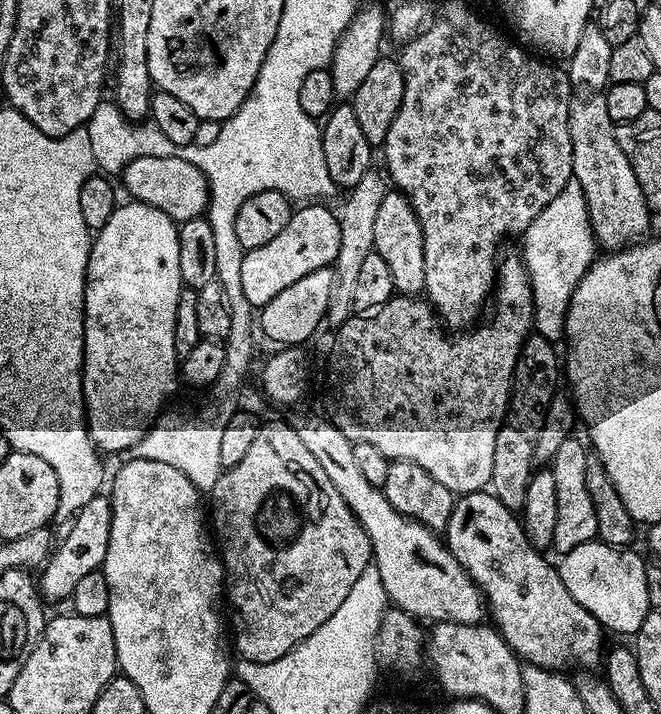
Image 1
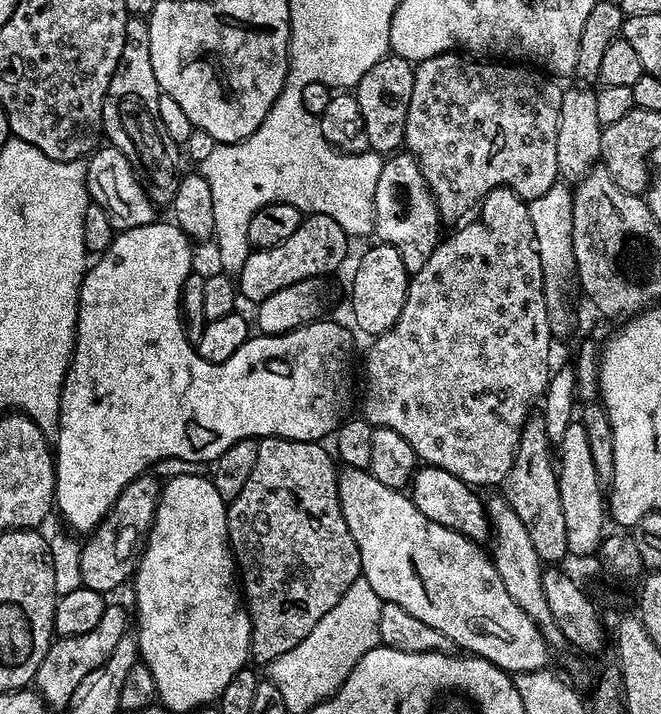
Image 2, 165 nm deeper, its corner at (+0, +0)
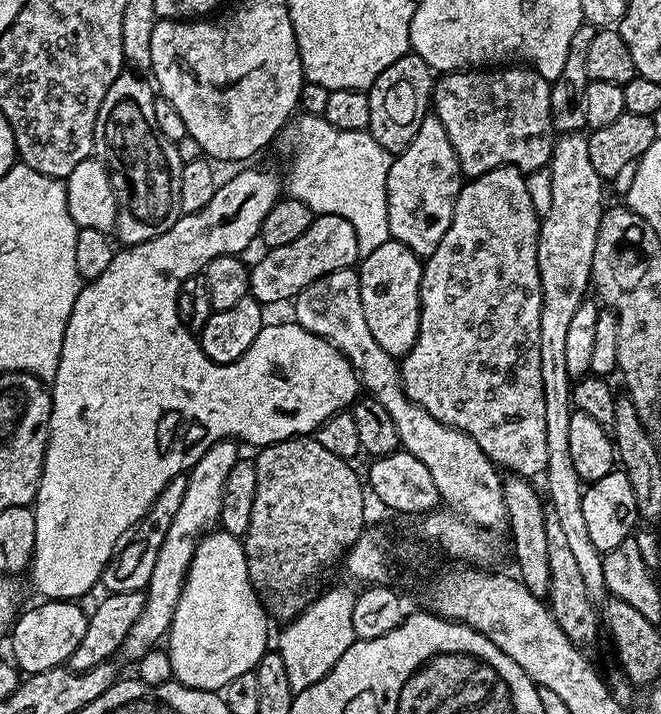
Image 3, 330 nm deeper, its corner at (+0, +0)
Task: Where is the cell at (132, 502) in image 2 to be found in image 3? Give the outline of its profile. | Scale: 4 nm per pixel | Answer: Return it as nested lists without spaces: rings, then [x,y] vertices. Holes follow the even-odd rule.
[[[187,475],[170,478],[162,494],[158,494],[158,498],[152,504],[152,508],[140,519],[138,531],[129,535],[106,562],[102,584],[103,587],[108,587],[109,593],[144,592],[147,589],[150,574],[154,571],[154,561],[158,558],[158,549],[161,548],[166,533],[170,530],[170,522],[174,519],[178,506],[182,506],[182,496],[186,494],[187,481]]]

